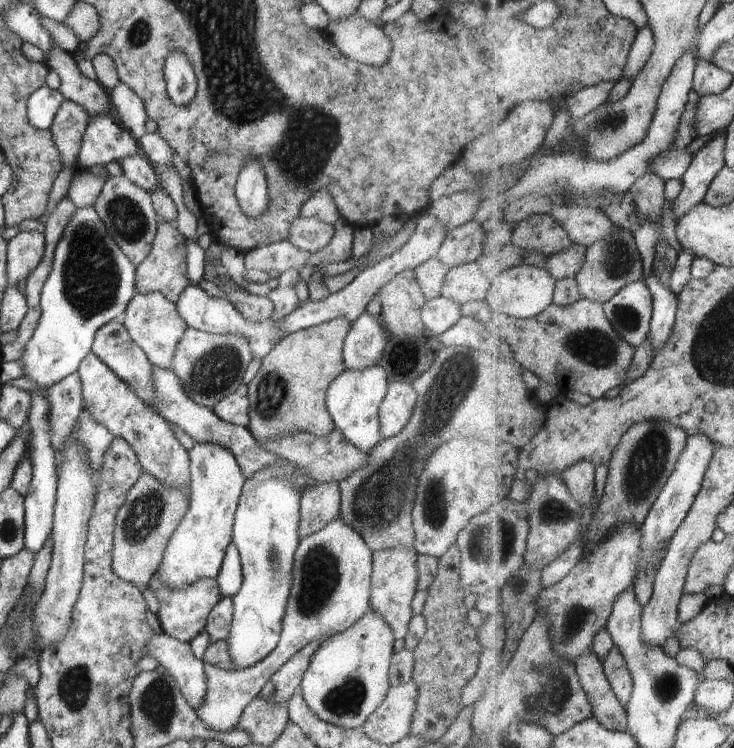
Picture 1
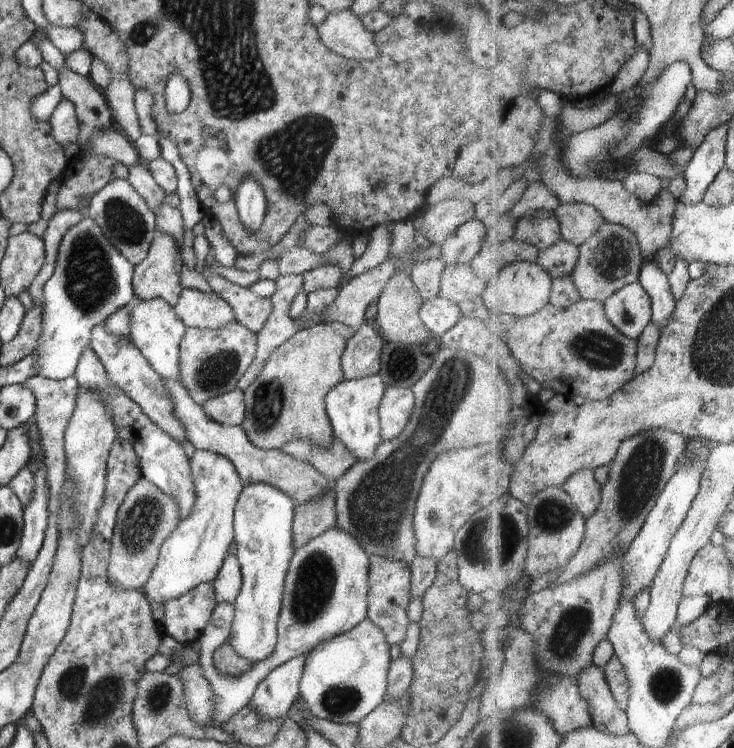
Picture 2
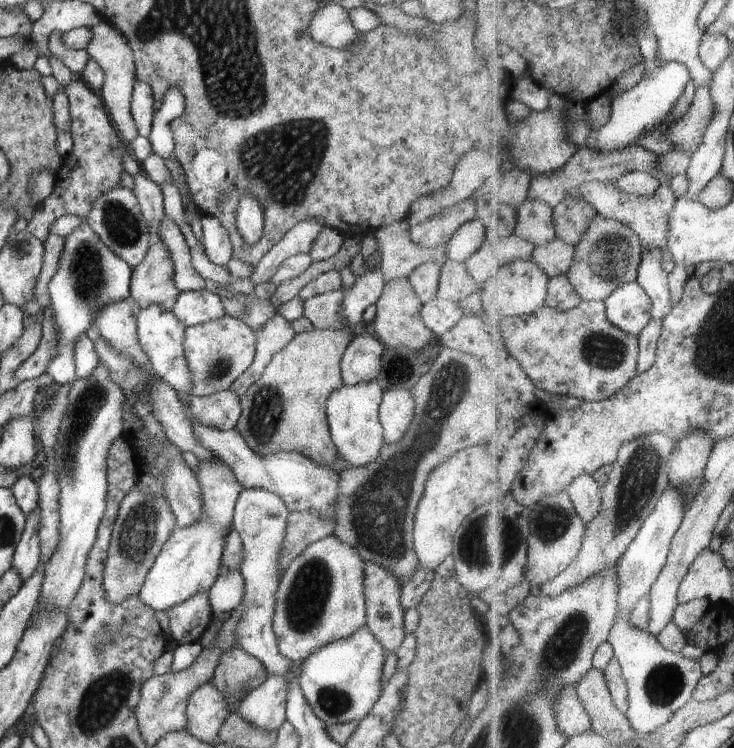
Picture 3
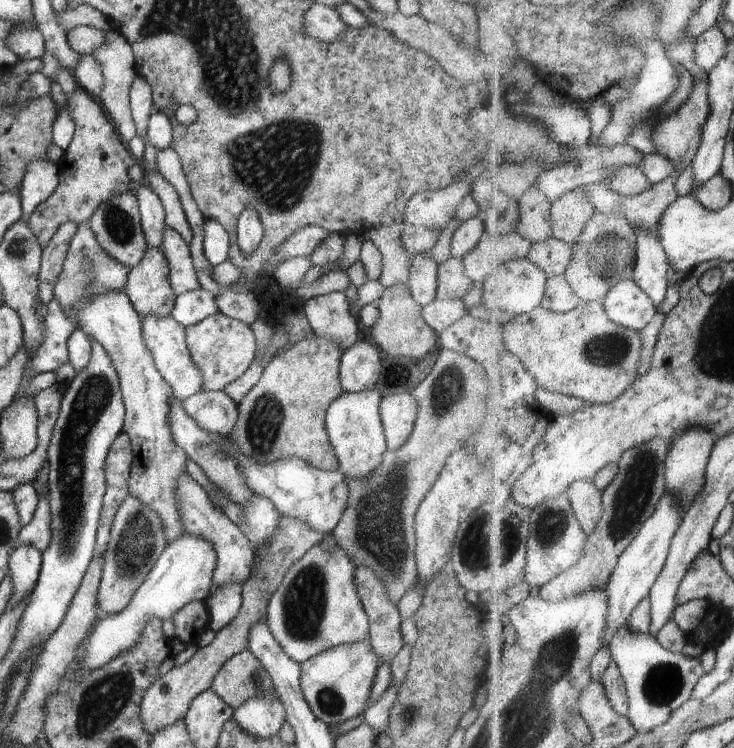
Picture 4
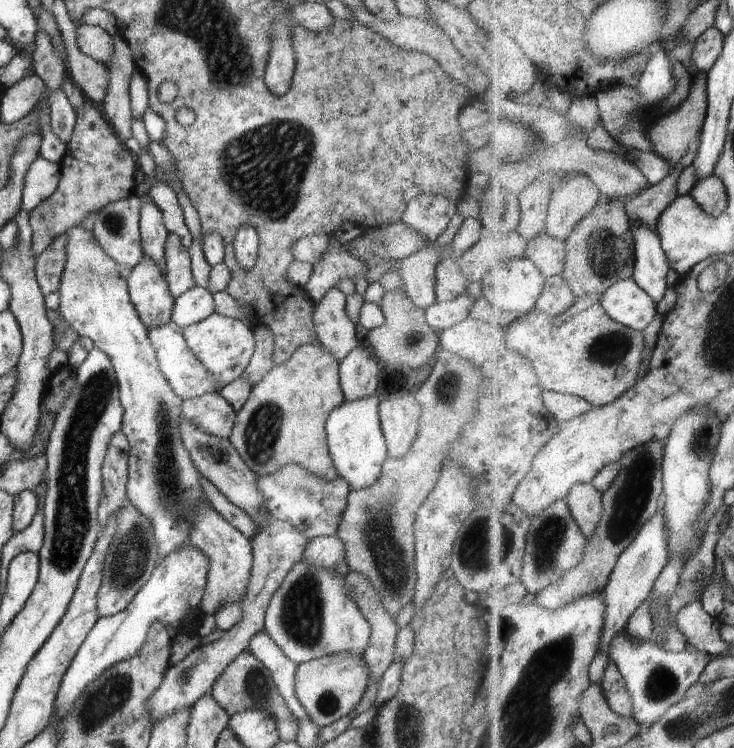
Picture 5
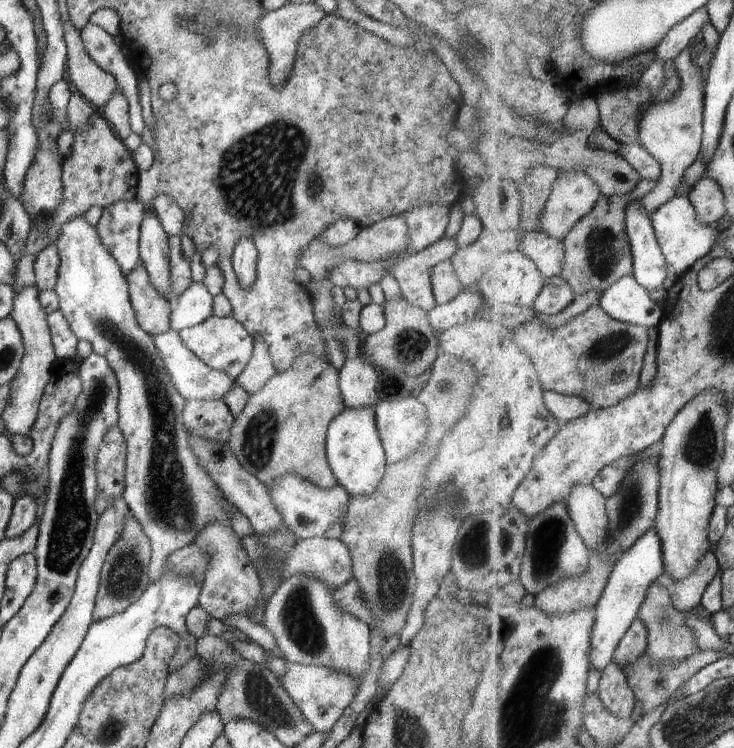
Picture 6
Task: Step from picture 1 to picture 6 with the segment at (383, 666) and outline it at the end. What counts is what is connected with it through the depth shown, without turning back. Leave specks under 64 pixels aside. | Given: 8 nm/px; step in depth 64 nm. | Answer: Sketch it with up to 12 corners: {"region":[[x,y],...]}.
{"region":[[288,663],[279,684],[313,731],[330,732],[361,682]]}

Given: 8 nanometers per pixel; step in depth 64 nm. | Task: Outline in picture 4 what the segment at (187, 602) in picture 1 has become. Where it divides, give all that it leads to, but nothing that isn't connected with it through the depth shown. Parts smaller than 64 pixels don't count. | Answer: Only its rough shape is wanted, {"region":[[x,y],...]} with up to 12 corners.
{"region":[[194,601],[171,620],[176,638],[197,643],[209,628],[206,602]]}

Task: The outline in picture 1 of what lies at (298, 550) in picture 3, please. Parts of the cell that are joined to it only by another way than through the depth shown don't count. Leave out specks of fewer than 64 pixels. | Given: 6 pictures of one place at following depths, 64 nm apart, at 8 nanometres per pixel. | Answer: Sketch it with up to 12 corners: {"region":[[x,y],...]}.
{"region":[[336,481],[315,482],[300,497],[299,540],[339,518]]}

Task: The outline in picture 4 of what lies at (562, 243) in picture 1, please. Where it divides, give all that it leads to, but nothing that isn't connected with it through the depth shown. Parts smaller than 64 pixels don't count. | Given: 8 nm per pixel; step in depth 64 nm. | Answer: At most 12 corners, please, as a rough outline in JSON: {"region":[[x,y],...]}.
{"region":[[538,184],[520,200],[518,232],[553,236],[552,201]]}

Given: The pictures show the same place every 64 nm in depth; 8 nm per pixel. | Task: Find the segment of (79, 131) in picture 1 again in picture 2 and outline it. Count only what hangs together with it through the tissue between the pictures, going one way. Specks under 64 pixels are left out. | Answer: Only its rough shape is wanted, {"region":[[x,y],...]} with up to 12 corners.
{"region":[[66,97],[50,118],[53,136],[62,148],[77,143],[75,106]]}

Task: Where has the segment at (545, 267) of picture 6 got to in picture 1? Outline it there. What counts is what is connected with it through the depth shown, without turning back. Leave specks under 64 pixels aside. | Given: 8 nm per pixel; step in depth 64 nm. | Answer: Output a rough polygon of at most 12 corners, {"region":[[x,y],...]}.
{"region":[[587,246],[571,247],[547,257],[557,280],[578,278]]}

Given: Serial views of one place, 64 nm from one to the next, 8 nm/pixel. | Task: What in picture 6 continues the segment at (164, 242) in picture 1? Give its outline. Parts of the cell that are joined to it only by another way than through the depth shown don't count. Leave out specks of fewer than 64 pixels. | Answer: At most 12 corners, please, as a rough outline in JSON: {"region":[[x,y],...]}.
{"region":[[139,263],[125,278],[140,328],[169,330],[173,305]]}

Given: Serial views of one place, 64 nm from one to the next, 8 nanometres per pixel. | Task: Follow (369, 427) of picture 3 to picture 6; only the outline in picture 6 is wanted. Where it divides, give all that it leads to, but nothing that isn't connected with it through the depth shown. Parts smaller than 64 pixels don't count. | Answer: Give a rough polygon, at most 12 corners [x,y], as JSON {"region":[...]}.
{"region":[[374,407],[345,408],[326,460],[350,496],[370,496],[386,452]]}

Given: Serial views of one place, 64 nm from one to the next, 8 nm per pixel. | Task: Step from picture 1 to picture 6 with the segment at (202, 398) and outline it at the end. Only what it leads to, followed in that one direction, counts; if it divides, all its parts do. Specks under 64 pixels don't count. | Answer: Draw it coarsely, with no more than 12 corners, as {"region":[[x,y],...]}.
{"region":[[210,316],[178,336],[203,364],[237,380],[252,336],[232,316]]}

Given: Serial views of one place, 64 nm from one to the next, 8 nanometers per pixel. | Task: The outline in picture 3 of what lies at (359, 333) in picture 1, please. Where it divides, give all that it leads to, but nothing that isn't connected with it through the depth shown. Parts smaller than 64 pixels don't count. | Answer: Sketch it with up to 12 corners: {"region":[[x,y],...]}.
{"region":[[354,336],[341,358],[346,386],[376,381],[385,346]]}

